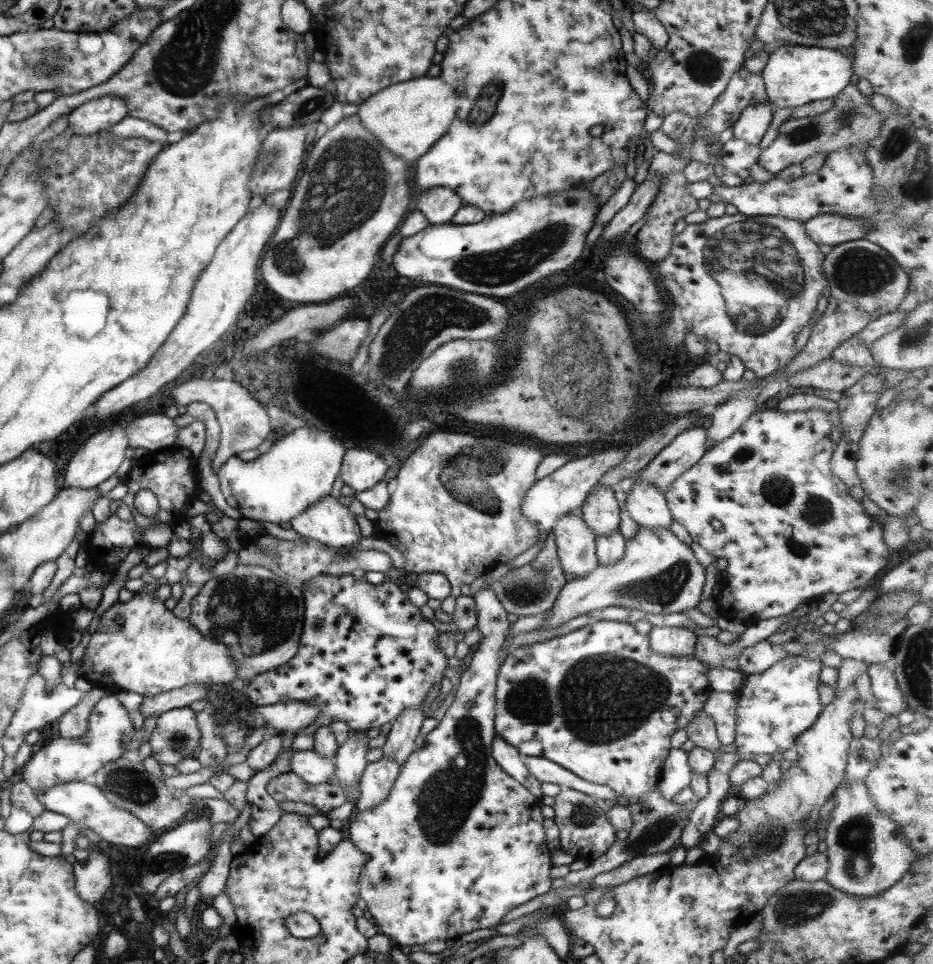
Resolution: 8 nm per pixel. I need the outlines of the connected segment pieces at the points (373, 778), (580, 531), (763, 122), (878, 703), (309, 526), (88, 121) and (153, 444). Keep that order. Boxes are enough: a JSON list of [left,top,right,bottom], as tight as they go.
[[354,756,400,811],[549,511,598,579],[732,104,771,145],[866,663,908,719],[288,495,361,550],[68,93,128,135],[126,414,176,454]]

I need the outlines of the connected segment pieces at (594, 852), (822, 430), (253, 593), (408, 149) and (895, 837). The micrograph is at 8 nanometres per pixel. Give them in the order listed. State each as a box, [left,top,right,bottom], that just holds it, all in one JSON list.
[[550,788,616,863],[662,408,890,628],[188,565,304,680],[356,77,457,164],[823,779,915,898]]

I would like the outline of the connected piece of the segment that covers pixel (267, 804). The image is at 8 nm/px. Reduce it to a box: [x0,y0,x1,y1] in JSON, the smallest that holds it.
[245,746,294,839]

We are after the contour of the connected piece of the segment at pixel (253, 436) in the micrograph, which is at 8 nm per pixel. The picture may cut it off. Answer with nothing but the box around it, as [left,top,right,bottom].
[173,377,271,475]

